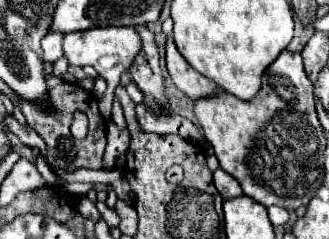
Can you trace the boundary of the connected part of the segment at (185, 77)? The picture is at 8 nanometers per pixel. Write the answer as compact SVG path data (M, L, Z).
M168 38L168 42L166 42L166 66L168 66L168 72L174 80L174 84L178 86L178 90L182 90L188 98L200 100L200 98L210 98L218 92L218 86L214 82L210 82L202 74L198 74L184 60L184 56L180 56L172 38Z

